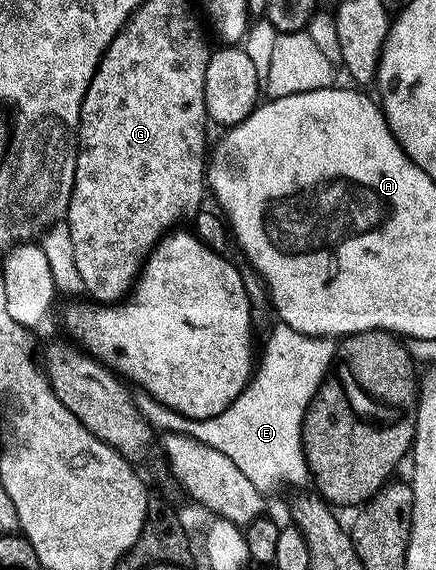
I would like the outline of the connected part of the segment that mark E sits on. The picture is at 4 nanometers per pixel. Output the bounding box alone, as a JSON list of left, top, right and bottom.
[182,323,336,495]

